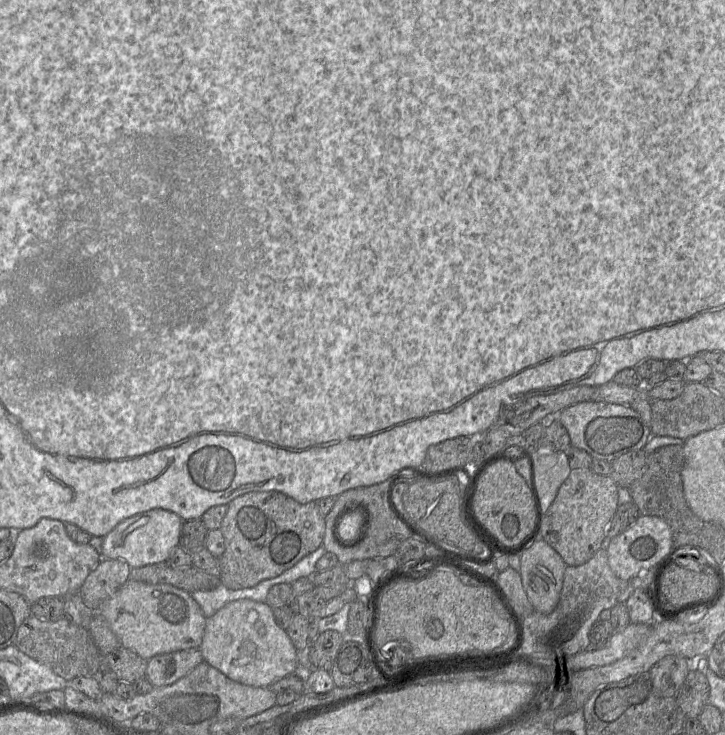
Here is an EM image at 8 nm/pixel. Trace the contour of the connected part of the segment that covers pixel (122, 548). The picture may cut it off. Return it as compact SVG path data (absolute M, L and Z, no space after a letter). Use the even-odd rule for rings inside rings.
M153 509L131 516L117 524L106 536L101 546L105 559L122 559L131 568L139 568L159 562L166 562L179 545L183 520L174 512Z

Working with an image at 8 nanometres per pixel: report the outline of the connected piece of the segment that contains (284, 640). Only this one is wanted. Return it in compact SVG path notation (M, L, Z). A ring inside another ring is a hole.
M250 599L232 601L206 619L199 646L203 659L229 679L253 687L269 687L277 680L298 672L297 649L274 618L266 602Z

